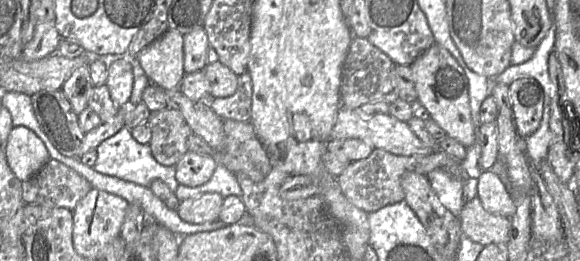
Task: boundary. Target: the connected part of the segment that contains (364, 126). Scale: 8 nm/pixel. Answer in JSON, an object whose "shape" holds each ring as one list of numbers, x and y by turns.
{"shape":[[341,106,336,123,330,134,330,140,346,138,362,140,373,149,383,149,394,155,429,155,434,152,433,148,426,146,414,134,406,122,400,121,390,114,376,114,370,117,362,117,354,109]]}

